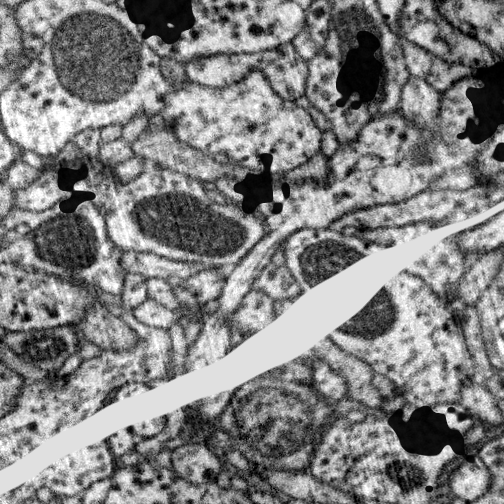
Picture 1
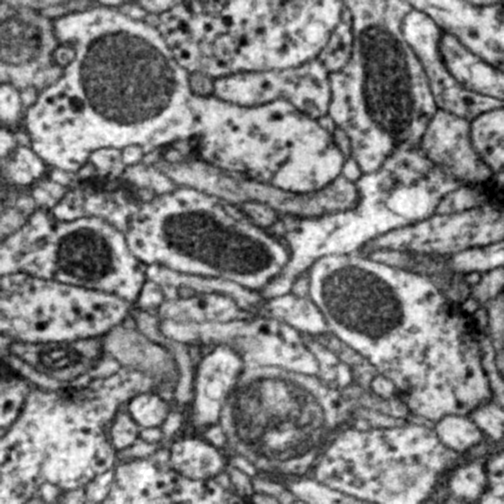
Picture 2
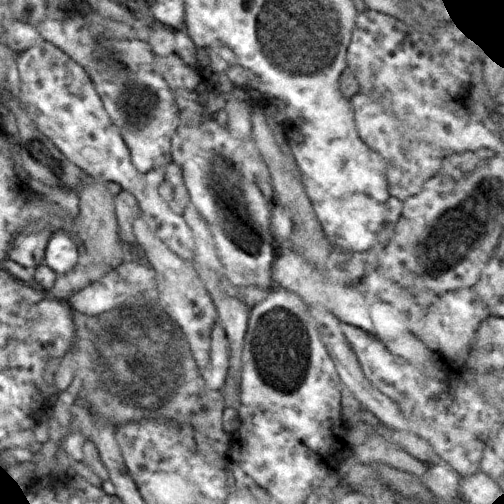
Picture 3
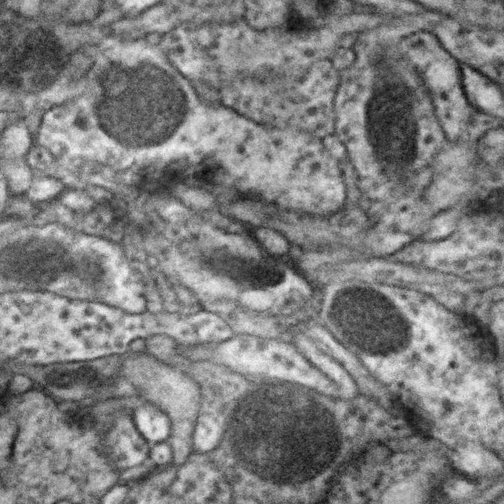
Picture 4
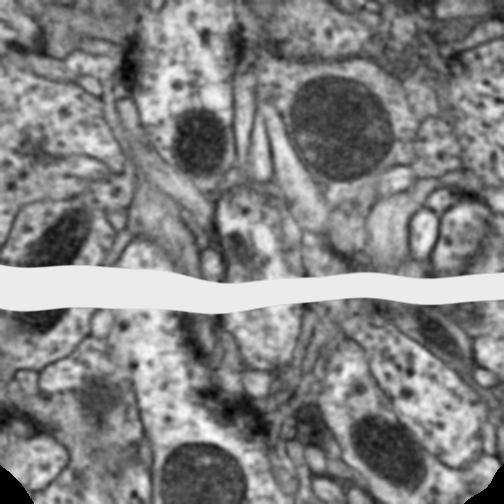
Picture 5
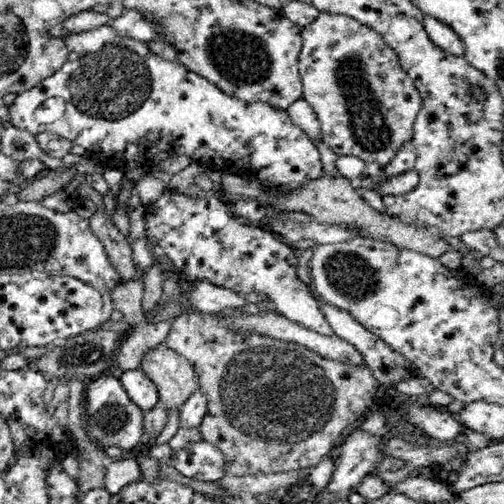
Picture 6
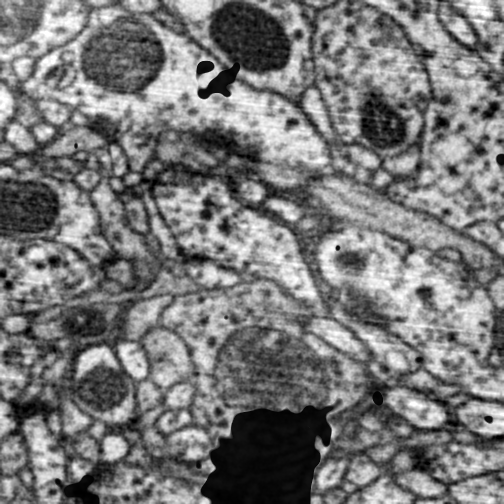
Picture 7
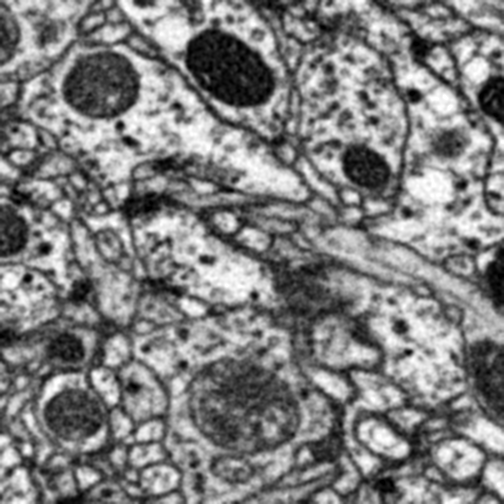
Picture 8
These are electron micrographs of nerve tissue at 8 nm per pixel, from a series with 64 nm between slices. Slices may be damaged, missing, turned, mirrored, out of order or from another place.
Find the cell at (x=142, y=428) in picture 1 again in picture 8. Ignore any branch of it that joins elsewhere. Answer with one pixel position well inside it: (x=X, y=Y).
(x=103, y=381)

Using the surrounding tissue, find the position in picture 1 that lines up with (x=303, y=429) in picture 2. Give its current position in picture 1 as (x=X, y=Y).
(x=299, y=429)

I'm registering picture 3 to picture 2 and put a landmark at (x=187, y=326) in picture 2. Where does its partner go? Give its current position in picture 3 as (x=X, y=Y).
(x=151, y=231)

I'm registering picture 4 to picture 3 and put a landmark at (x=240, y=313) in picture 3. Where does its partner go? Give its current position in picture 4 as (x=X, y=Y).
(x=315, y=328)

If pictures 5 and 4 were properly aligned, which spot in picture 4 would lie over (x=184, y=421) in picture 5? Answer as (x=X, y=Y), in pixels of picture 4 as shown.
(x=200, y=139)

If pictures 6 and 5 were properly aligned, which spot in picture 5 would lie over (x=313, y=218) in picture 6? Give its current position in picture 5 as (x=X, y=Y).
(x=180, y=206)

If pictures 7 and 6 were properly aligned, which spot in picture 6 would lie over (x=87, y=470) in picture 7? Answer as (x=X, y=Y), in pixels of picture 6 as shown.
(x=100, y=500)

